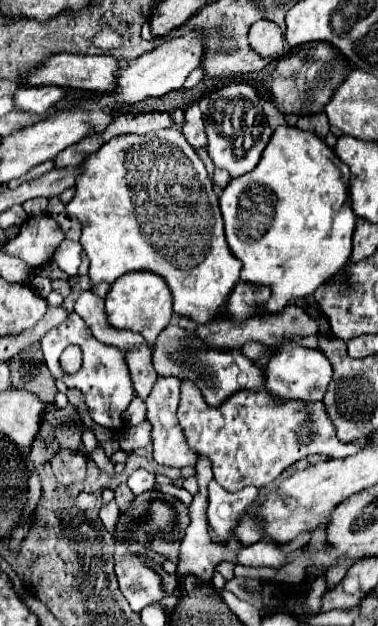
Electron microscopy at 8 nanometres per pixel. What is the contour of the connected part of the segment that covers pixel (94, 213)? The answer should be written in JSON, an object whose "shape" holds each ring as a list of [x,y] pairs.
{"shape":[[[176,126],[164,130],[164,138],[152,138],[152,134],[122,134],[110,138],[80,164],[82,172],[76,176],[74,198],[66,204],[66,212],[82,224],[80,244],[90,260],[90,280],[94,284],[112,284],[122,274],[134,270],[156,272],[172,290],[174,312],[204,324],[222,312],[230,290],[240,280],[242,264],[226,244],[218,196],[212,190],[204,162],[184,138]]]}

